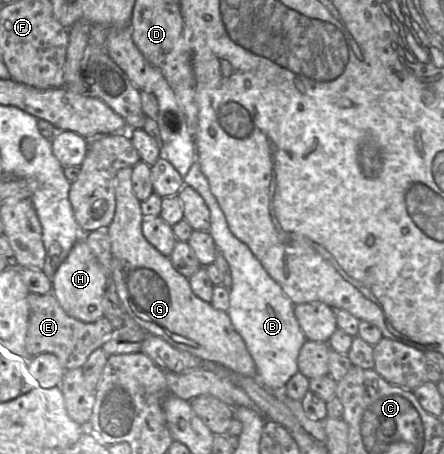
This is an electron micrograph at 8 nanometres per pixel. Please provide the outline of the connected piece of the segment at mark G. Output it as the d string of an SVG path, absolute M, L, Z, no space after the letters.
M125 167L115 174L115 214L107 231L111 244L113 281L116 293L126 313L147 334L153 335L170 346L189 352L205 363L214 363L224 368L256 378L257 369L243 339L234 329L227 311L214 308L211 303L198 298L192 291L188 278L173 267L169 257L159 252L150 244L142 233L141 201L135 196L132 188L133 167Z

